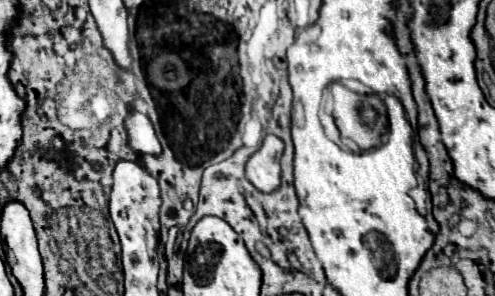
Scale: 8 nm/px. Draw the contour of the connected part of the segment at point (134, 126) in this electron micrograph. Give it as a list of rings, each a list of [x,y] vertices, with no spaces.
[[[130,110],[124,120],[124,128],[128,134],[128,146],[138,156],[146,156],[146,154],[160,156],[162,154],[162,146],[154,134],[154,126],[144,112]]]

